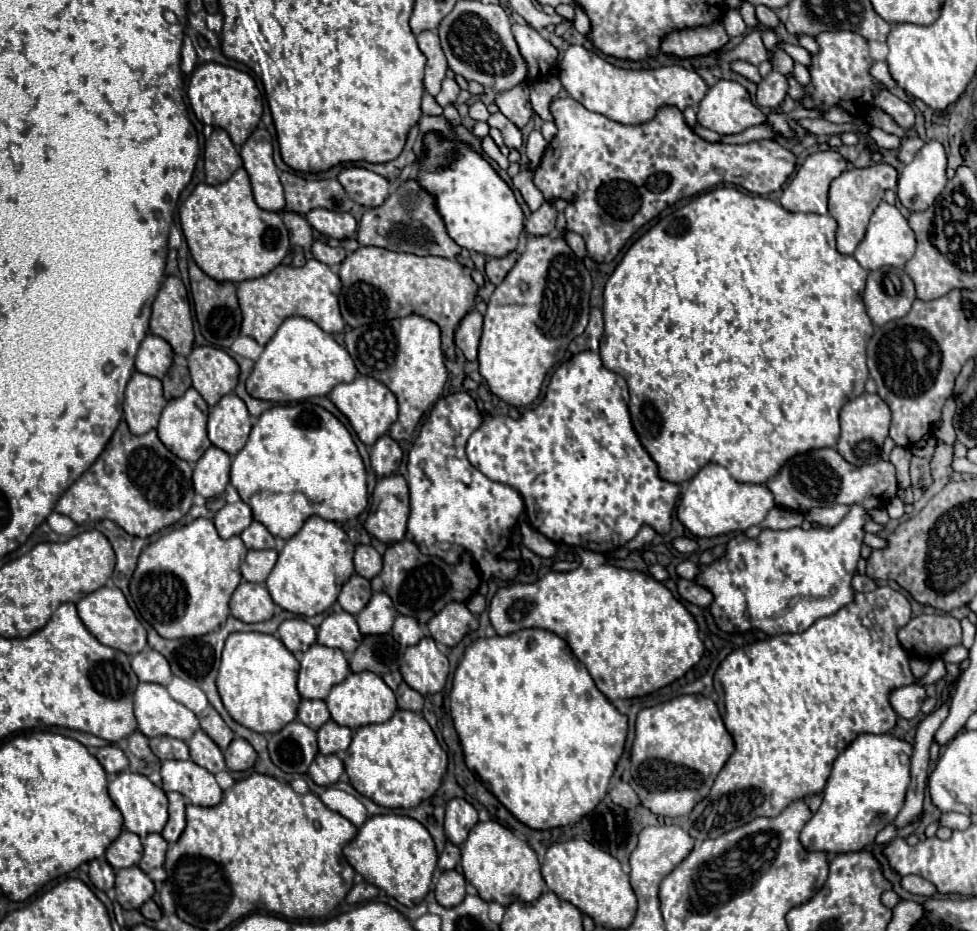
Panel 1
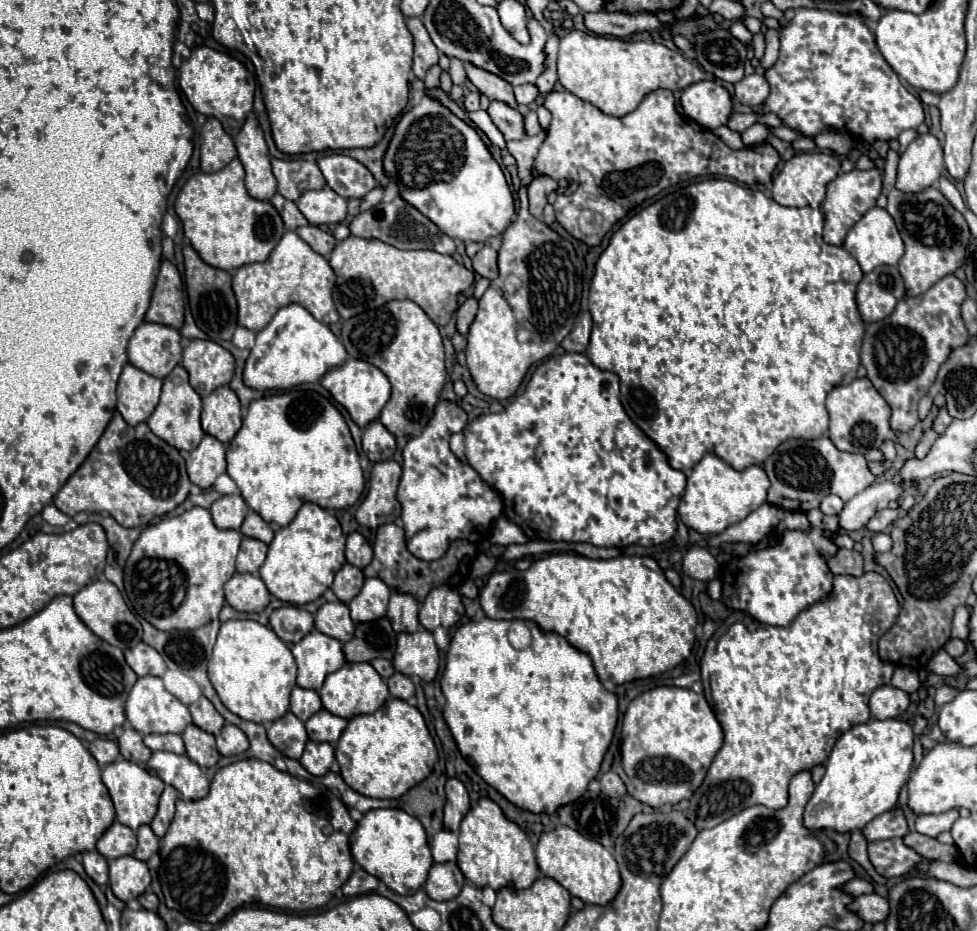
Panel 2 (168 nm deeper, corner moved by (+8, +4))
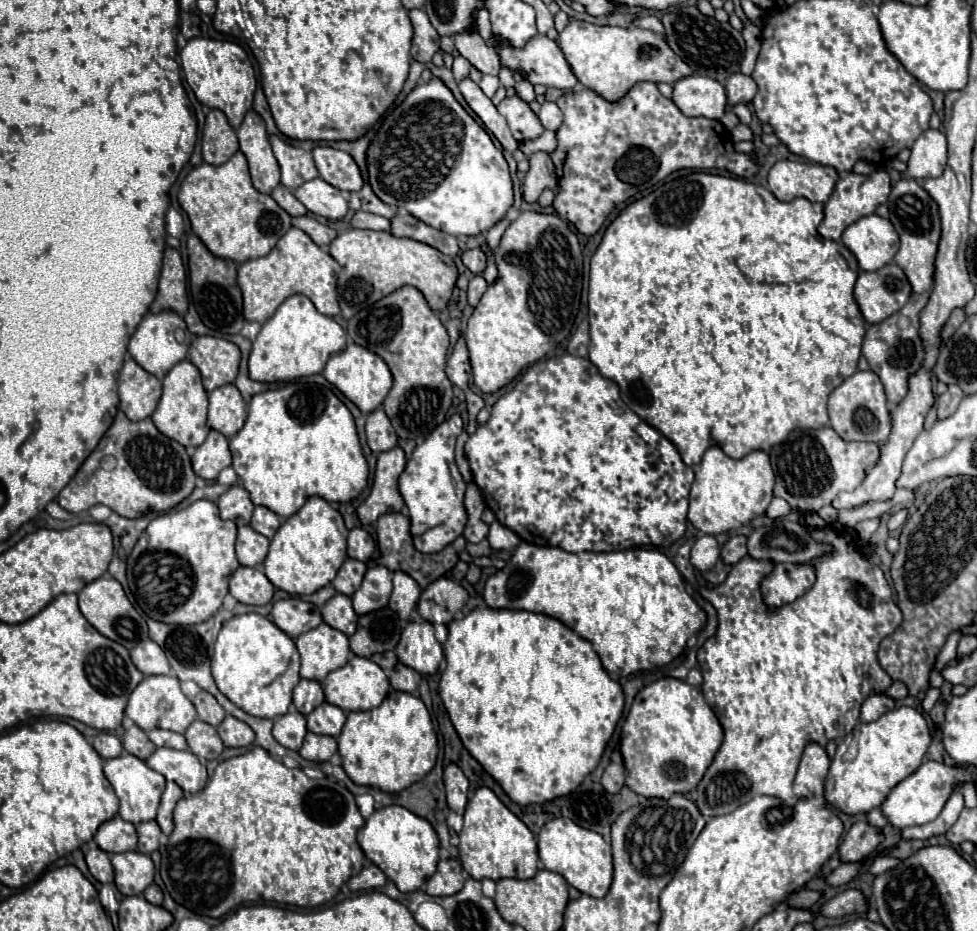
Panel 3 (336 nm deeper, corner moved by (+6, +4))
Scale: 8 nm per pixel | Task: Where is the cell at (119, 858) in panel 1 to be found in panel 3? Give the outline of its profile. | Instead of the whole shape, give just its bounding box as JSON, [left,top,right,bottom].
[93,816,137,854]

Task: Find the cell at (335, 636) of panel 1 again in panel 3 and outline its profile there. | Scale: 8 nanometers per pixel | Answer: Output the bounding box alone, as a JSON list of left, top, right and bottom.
[321,594,357,636]

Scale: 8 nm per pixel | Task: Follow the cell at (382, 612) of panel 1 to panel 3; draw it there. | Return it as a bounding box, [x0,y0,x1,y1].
[353,564,391,616]

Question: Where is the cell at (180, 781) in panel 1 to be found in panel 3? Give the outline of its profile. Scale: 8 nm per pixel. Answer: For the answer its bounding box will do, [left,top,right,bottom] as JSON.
[147,748,207,794]

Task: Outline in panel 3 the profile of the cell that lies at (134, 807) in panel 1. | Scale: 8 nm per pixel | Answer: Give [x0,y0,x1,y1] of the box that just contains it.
[105,754,165,824]

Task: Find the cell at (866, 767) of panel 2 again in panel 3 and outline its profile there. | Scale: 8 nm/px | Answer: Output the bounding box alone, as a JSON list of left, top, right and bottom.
[825,706,931,814]

